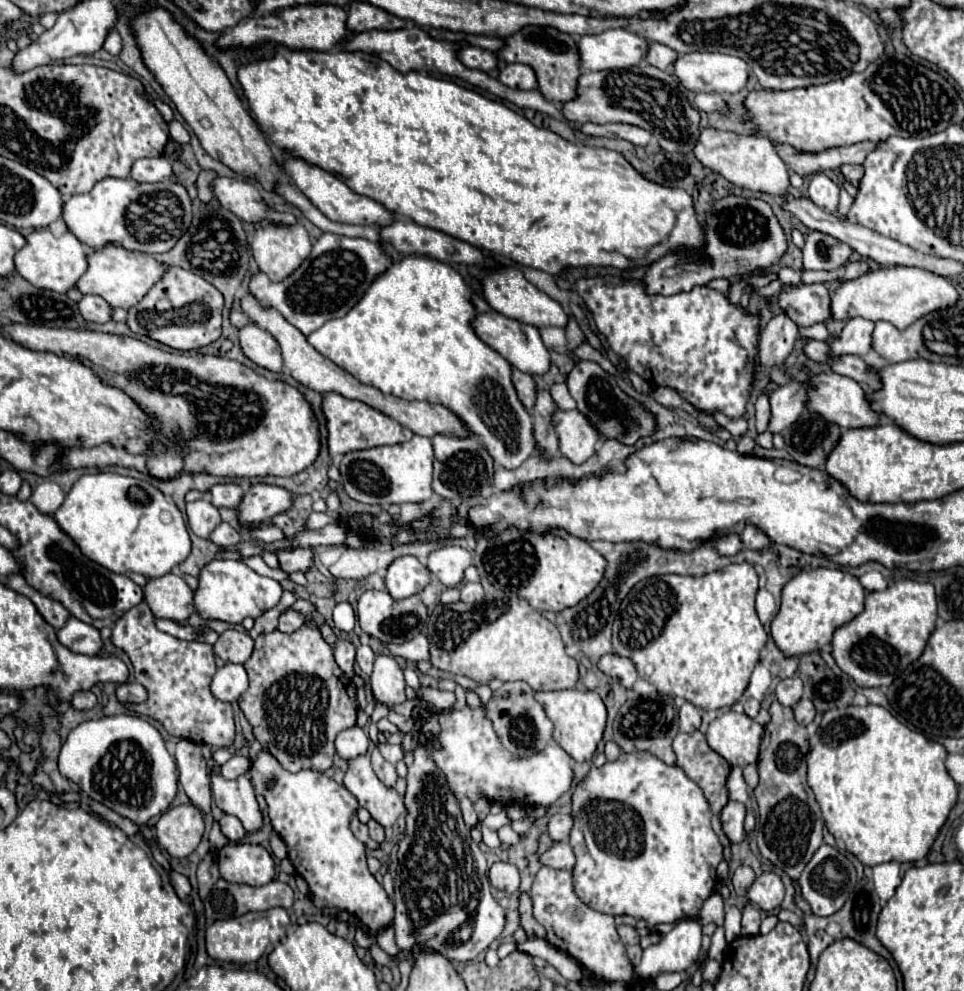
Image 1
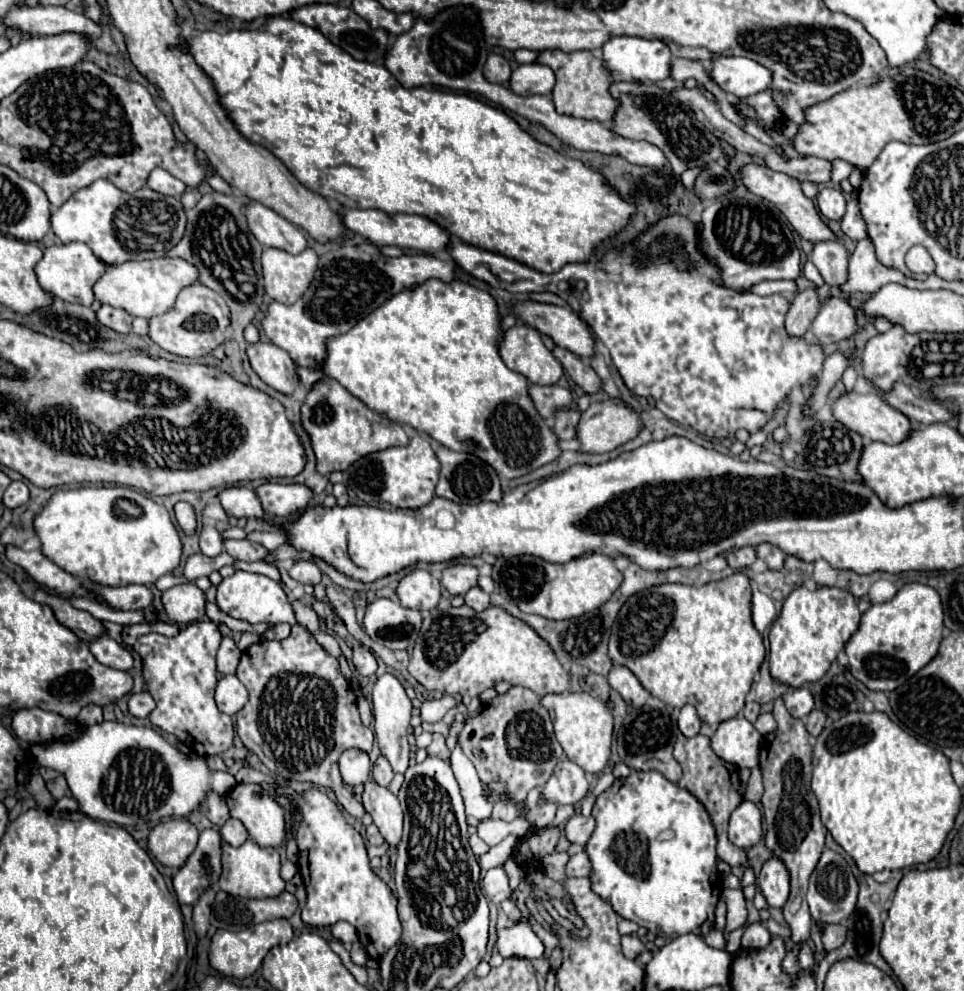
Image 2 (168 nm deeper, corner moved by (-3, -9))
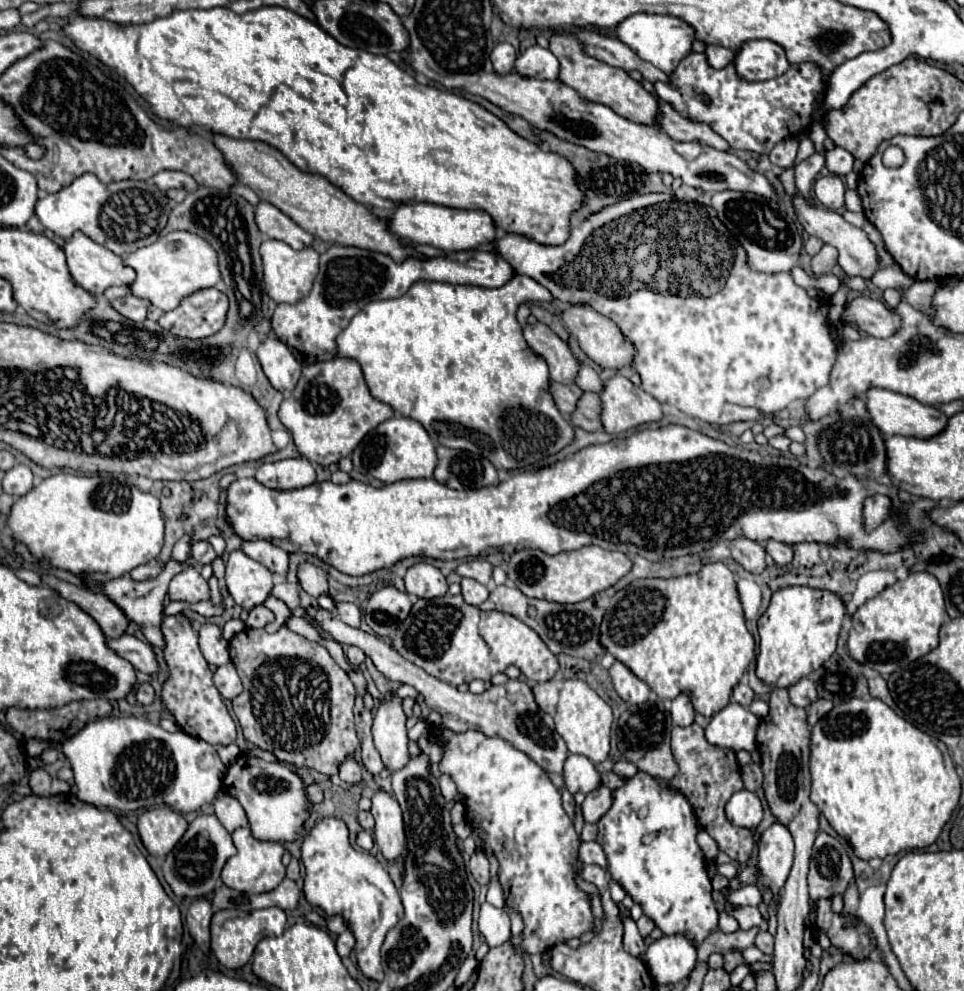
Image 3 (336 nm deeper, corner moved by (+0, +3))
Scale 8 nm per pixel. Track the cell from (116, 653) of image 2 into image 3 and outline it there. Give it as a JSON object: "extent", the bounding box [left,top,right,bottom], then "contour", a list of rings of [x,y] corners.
{"extent":[107,634,159,674],"contour":[[[123,634],[121,638],[115,638],[115,640],[109,640],[107,642],[109,648],[113,648],[121,658],[129,660],[135,670],[139,672],[145,672],[145,674],[155,674],[159,670],[159,664],[157,664],[157,658],[155,658],[155,652],[149,644],[137,640],[135,636],[129,636],[129,634]]]}

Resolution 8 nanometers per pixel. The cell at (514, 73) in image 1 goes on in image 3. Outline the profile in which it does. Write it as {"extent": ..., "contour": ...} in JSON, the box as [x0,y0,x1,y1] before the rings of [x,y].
{"extent":[515,46,559,80],"contour":[[[531,46],[515,60],[515,70],[521,76],[531,76],[539,80],[557,80],[559,76],[559,60],[555,54],[541,46]]]}

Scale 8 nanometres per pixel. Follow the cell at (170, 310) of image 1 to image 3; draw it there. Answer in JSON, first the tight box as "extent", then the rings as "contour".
{"extent":[159,288,229,338],"contour":[[[217,288],[199,290],[185,298],[175,310],[165,312],[159,322],[163,330],[169,330],[177,338],[207,338],[223,328],[227,308],[229,300],[225,292]]]}

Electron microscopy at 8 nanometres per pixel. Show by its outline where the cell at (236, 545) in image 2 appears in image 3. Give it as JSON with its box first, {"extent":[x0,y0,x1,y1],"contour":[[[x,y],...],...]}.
{"extent":[241,540,289,578],"contour":[[[255,540],[255,542],[243,542],[241,550],[261,562],[271,574],[279,576],[279,578],[285,578],[287,576],[287,570],[289,570],[289,554],[277,546],[273,546],[271,542],[267,540]]]}

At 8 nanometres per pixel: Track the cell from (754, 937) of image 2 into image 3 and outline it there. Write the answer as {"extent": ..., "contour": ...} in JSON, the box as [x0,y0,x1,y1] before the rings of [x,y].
{"extent":[755,932,773,954],"contour":[[[759,932],[755,946],[763,952],[763,954],[773,954],[773,936],[769,932]]]}

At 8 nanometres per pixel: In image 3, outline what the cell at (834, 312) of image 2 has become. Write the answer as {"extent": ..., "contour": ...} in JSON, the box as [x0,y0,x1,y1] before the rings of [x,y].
{"extent":[843,298,901,338],"contour":[[[853,298],[849,300],[843,322],[855,324],[861,332],[875,336],[875,338],[889,338],[895,334],[901,326],[901,316],[895,308],[889,308],[883,302],[871,300],[871,298]]]}

